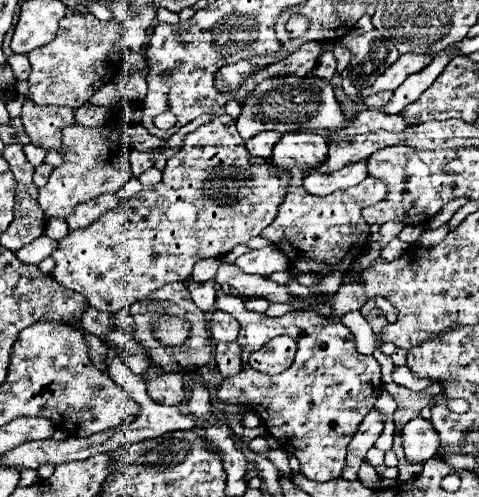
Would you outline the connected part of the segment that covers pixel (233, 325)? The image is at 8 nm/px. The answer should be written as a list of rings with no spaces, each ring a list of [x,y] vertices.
[[[222,310],[212,312],[210,334],[216,342],[234,342],[238,336],[238,330],[240,330],[240,324],[228,312],[222,312]]]

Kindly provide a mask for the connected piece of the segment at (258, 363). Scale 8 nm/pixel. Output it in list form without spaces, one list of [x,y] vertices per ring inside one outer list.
[[[278,336],[250,356],[250,366],[264,374],[280,374],[292,364],[294,354],[296,354],[294,340],[288,336]]]

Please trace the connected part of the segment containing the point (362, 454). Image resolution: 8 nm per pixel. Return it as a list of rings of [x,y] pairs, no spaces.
[[[376,408],[362,420],[358,432],[354,434],[350,448],[348,448],[348,458],[346,458],[346,468],[342,470],[342,478],[346,480],[358,480],[358,468],[362,460],[366,458],[366,452],[374,446],[376,438],[380,436],[384,424],[382,424],[382,412]]]

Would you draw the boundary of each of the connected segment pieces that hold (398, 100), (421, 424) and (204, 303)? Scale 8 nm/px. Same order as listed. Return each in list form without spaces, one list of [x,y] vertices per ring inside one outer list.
[[[436,56],[426,70],[422,70],[422,72],[418,72],[414,76],[408,76],[404,80],[404,84],[400,84],[396,88],[394,98],[384,106],[384,112],[386,114],[398,114],[404,106],[408,106],[410,102],[414,102],[420,96],[420,92],[424,92],[436,80],[436,76],[442,72],[442,68],[446,64],[448,62],[440,62],[440,56]]]
[[[420,416],[412,418],[402,428],[402,440],[404,440],[404,454],[408,462],[420,462],[424,464],[428,458],[436,456],[438,448],[442,446],[438,434],[434,432],[434,426],[430,420],[424,420]]]
[[[208,280],[208,282],[190,282],[188,284],[188,290],[192,294],[192,300],[194,304],[206,312],[206,310],[212,310],[214,302],[216,302],[216,290],[214,290],[214,280]]]

